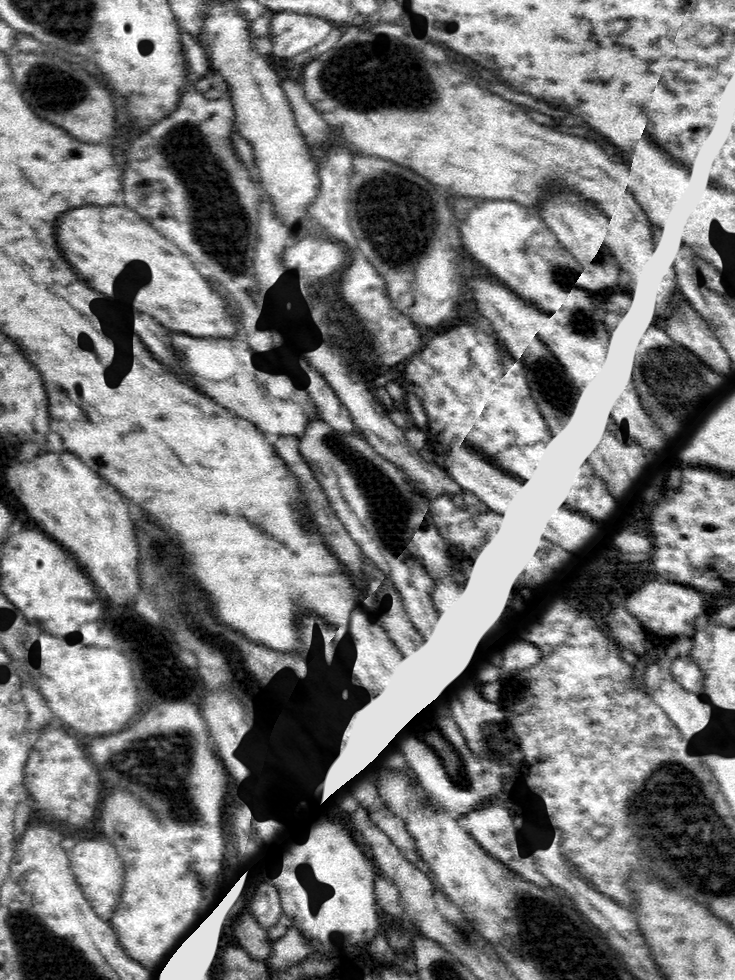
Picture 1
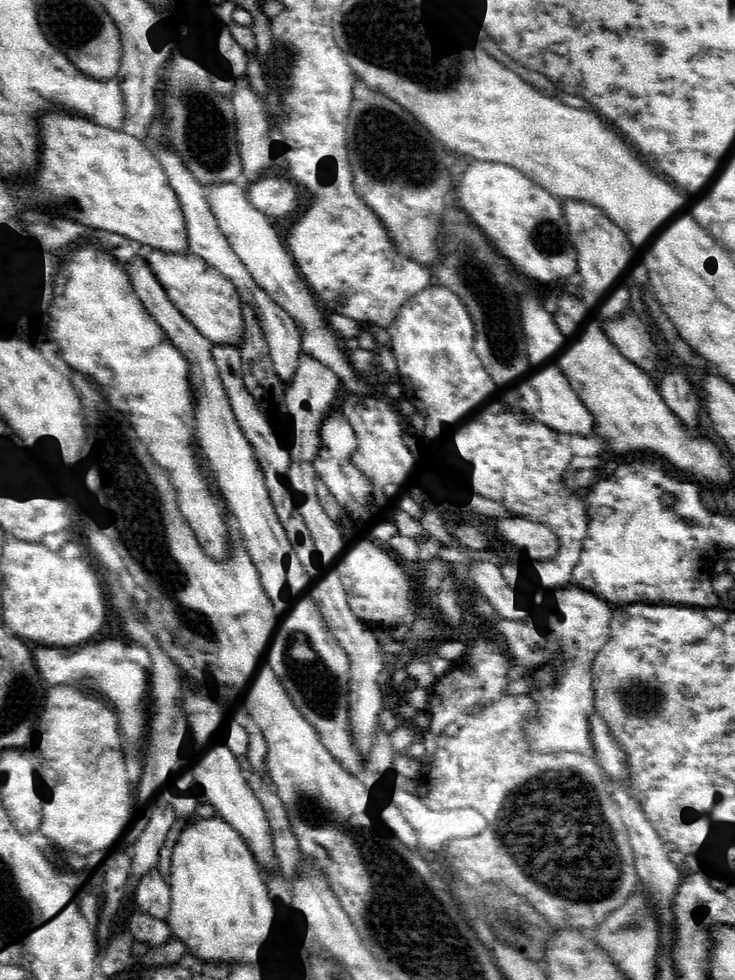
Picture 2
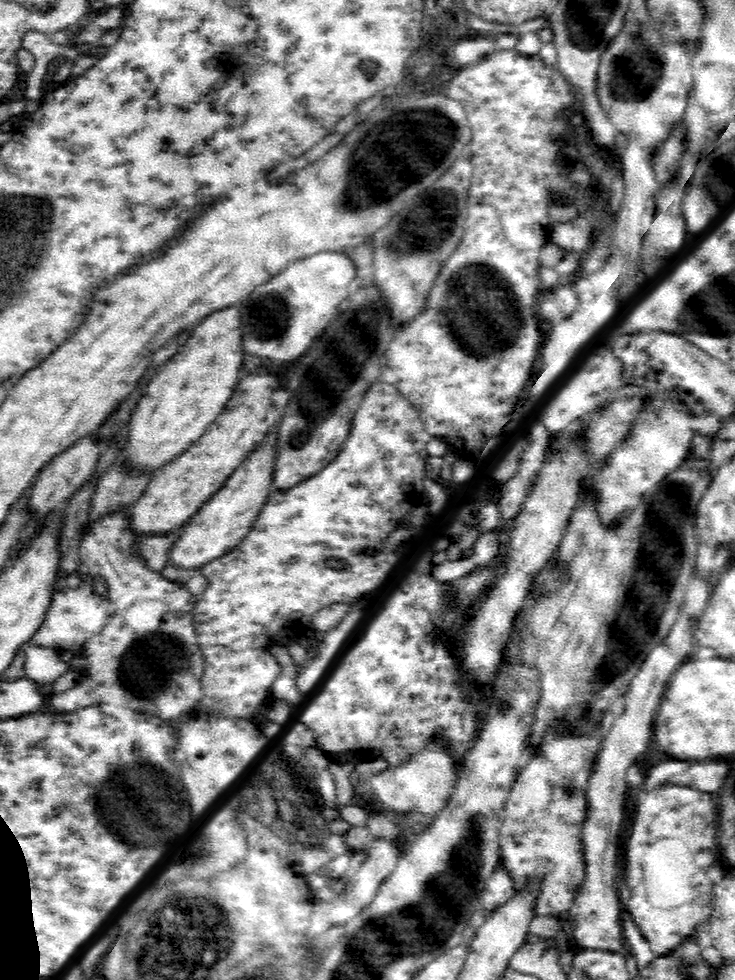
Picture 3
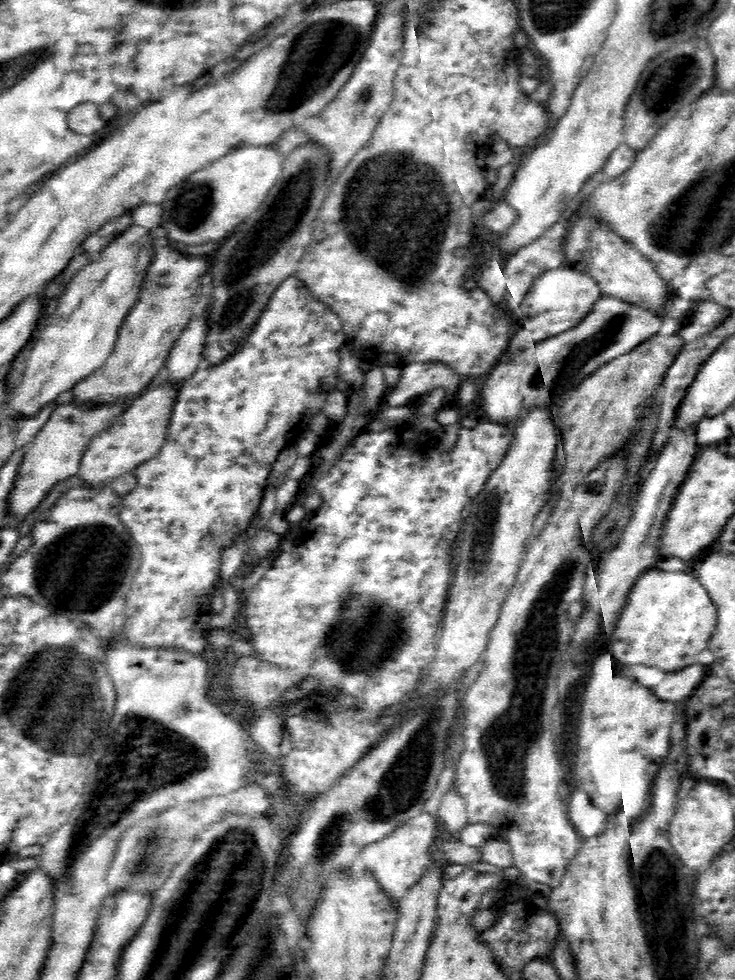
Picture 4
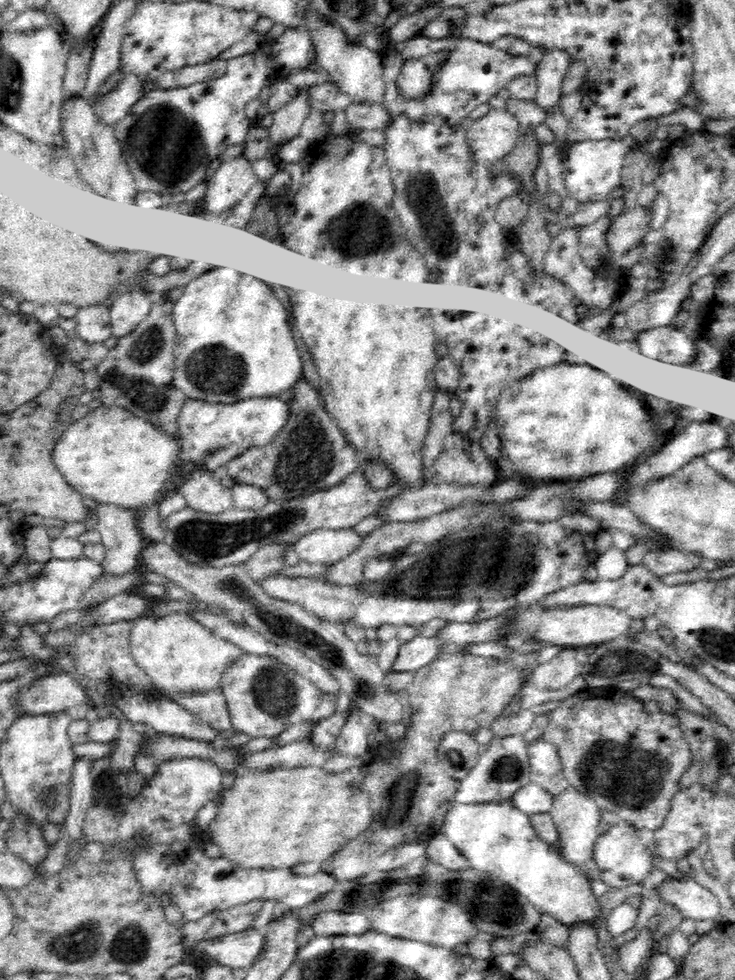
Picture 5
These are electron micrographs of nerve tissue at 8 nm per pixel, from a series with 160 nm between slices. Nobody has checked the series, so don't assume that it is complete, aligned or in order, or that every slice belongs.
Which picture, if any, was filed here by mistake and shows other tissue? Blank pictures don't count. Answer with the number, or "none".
5

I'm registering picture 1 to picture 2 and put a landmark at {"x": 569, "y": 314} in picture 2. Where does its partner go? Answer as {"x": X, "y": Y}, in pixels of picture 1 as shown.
{"x": 605, "y": 308}

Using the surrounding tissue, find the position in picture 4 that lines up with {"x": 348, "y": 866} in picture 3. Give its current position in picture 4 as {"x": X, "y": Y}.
{"x": 310, "y": 765}

